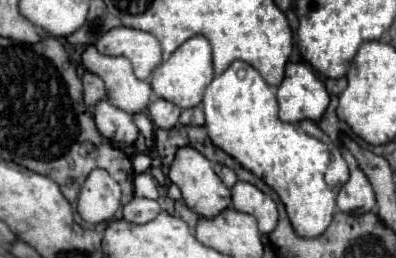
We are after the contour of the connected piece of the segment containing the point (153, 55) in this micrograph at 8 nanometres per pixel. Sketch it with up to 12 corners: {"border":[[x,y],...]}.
{"border":[[126,26],[96,42],[108,56],[126,56],[146,80],[162,62],[160,42]]}

